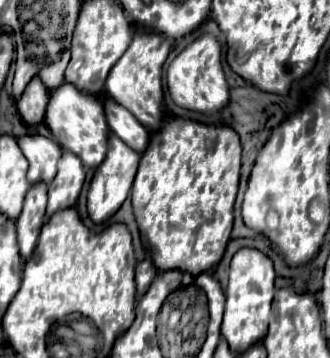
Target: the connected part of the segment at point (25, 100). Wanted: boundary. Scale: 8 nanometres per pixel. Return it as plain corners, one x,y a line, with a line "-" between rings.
34,75
30,79
30,83
26,85
24,93
16,99
18,113
22,115
22,119
28,125
36,125
36,123
44,121
42,115
46,113
46,95
48,95
48,89
38,79
38,75

